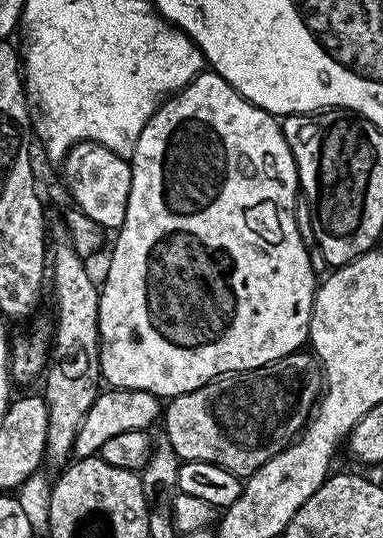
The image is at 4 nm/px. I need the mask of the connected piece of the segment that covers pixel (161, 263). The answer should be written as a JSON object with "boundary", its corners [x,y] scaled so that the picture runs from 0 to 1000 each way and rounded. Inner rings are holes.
{"boundary":[[[535,128],[478,167],[439,178],[389,219],[373,247],[363,247],[363,262],[342,290],[342,309],[347,320],[342,366],[332,366],[332,403],[303,431],[305,446],[285,474],[274,526],[269,519],[258,533],[266,706],[287,721],[373,723],[413,738],[449,738],[520,723],[569,697],[700,682],[702,677],[789,651],[807,628],[817,554],[828,550],[833,519],[830,513],[817,513],[817,489],[807,483],[809,461],[781,441],[775,309],[744,249],[734,245],[731,227],[684,199],[668,199],[653,184],[634,182],[580,139],[554,128]],[[713,392],[723,392],[723,418],[702,418],[702,407],[718,403]]]}

